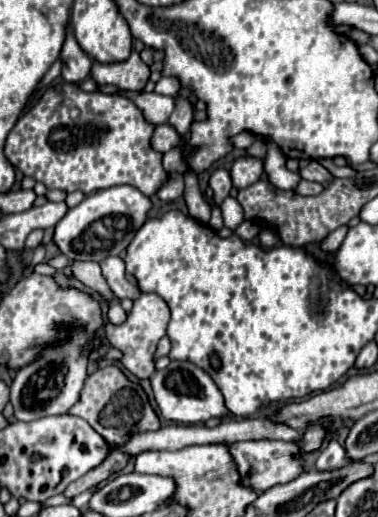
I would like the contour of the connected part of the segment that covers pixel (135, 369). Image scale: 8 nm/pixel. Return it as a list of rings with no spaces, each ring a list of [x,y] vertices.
[[[141,293],[140,297],[134,301],[134,309],[130,311],[128,319],[124,325],[106,325],[106,339],[112,347],[120,349],[124,353],[122,365],[132,371],[138,379],[148,379],[154,373],[154,349],[158,341],[166,333],[166,325],[170,321],[170,309],[162,297],[156,293]]]

